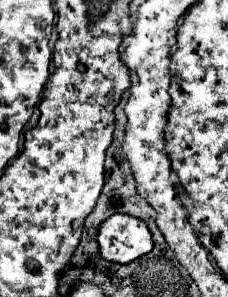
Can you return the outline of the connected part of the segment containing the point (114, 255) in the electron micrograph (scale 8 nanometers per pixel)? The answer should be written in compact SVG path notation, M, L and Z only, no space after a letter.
M113 214L107 218L97 236L105 260L129 264L153 250L153 238L141 218L129 214Z

